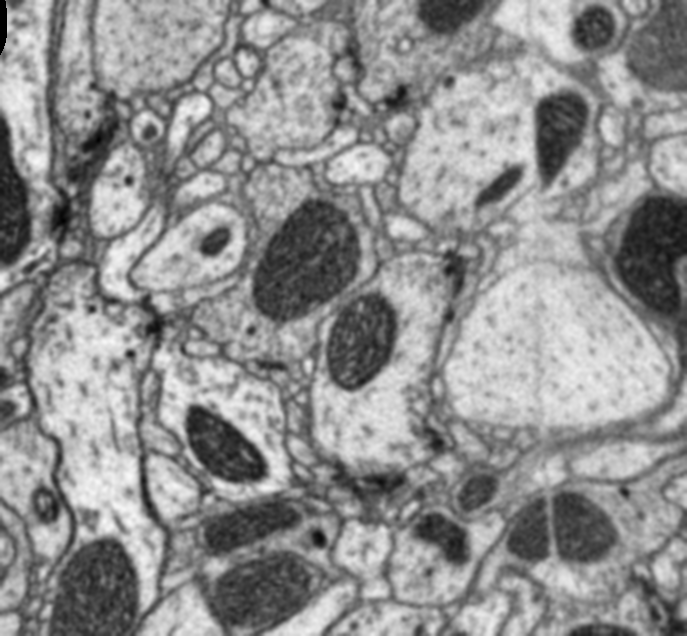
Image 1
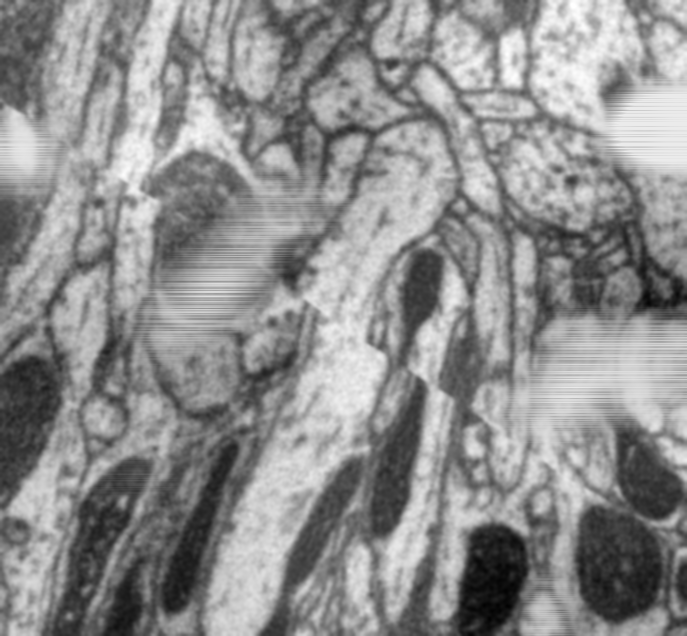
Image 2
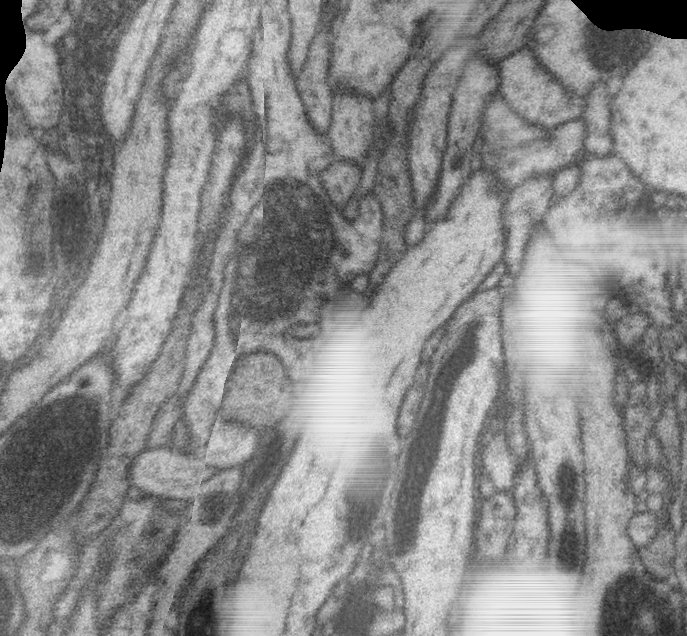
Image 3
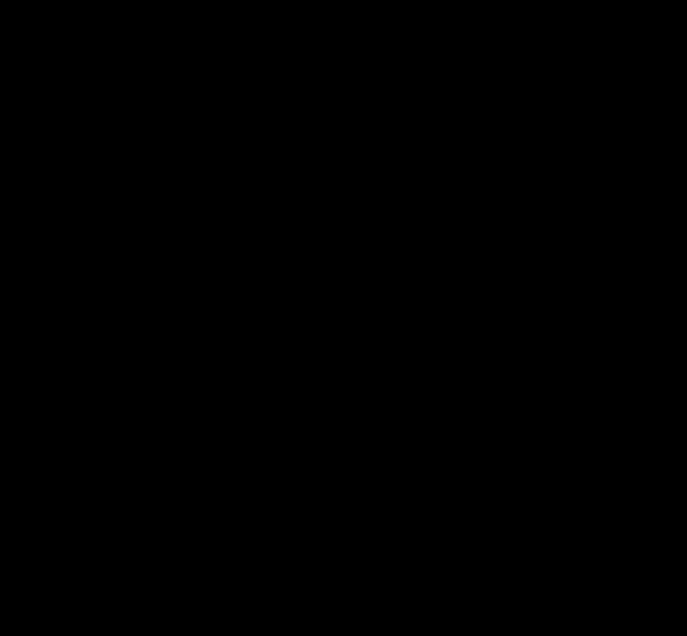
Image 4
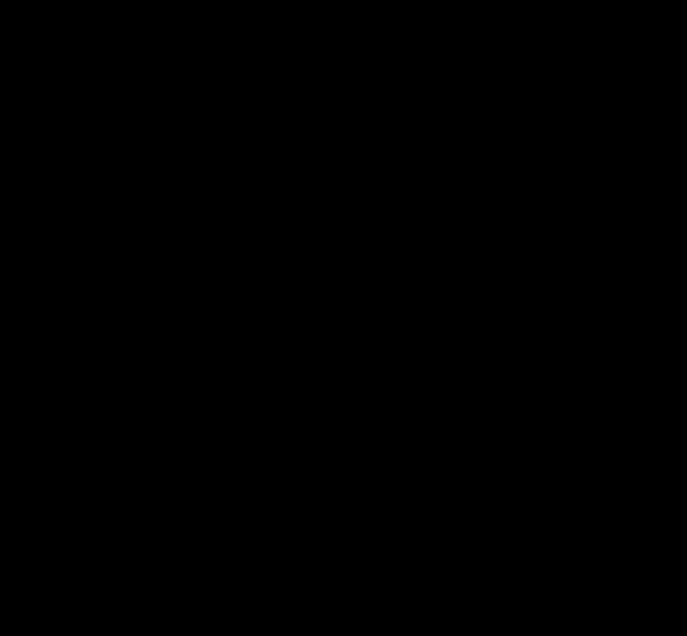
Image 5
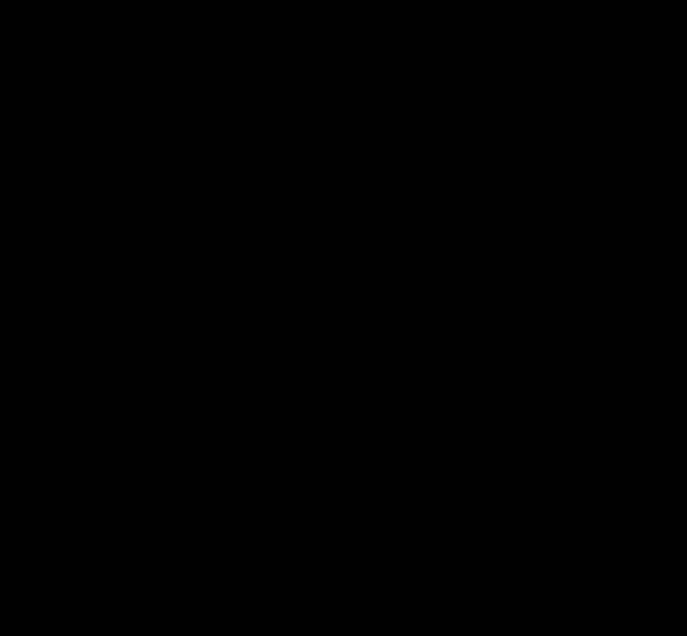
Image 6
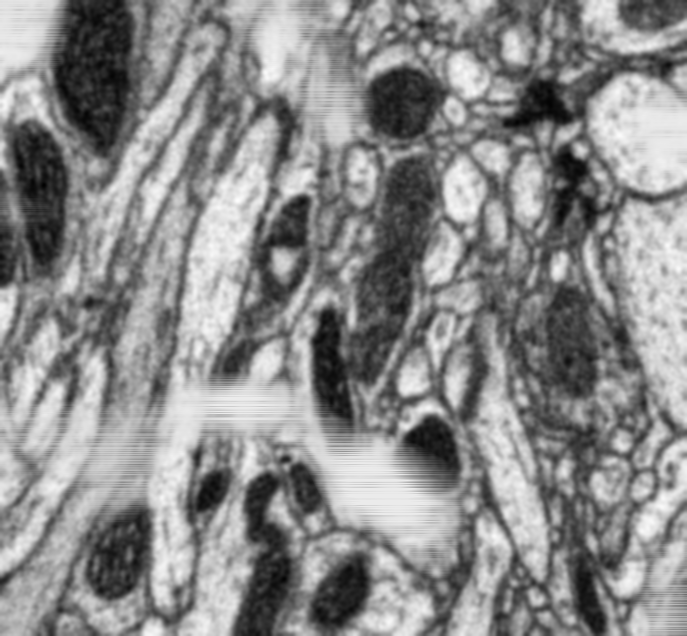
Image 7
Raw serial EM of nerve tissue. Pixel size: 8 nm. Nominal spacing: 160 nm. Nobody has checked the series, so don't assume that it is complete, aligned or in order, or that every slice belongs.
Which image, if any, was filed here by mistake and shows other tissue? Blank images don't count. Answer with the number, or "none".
1

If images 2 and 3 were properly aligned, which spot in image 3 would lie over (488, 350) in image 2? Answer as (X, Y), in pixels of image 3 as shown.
(536, 402)

